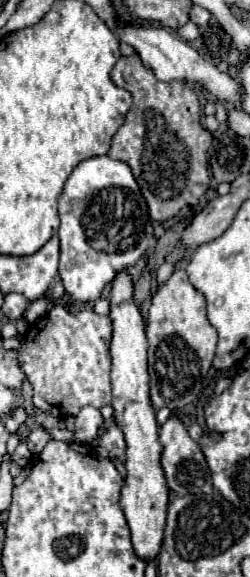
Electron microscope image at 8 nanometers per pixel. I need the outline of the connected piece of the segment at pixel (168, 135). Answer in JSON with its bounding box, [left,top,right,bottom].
[108,55,212,223]

